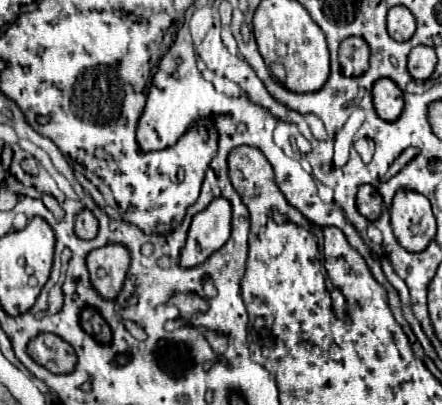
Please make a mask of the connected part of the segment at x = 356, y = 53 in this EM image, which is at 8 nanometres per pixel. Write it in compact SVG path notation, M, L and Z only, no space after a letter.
M347 37L339 47L339 65L345 77L359 77L369 69L369 47L361 37Z

